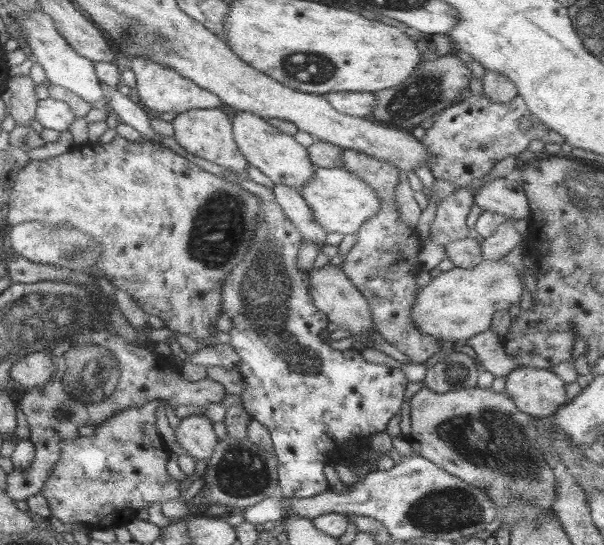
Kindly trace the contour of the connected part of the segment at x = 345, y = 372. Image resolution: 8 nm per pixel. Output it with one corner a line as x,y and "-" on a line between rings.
236,179
235,182
250,194
253,194
260,203
260,210
257,218
257,227
254,231
253,243
250,243
249,249
246,251
246,256
229,272
226,276
223,287
221,289
222,312
233,319
233,328
229,332
230,343
239,354
238,371
244,378
245,392
241,395
244,408
249,412
252,419
257,419
267,427
271,434
273,447
278,458
278,482
280,485
280,495
283,498
309,498
315,497
329,490
329,485
324,474
324,467
329,463
339,464
352,459
351,454
345,448
347,441
353,441
357,447
368,445
369,439
378,432
386,431
387,423
397,413
400,413
405,396
405,388
408,383
406,375
401,368
393,368
387,364
375,364
367,362
357,347
349,348
341,351
331,348
325,341
319,338
319,333
326,329
328,317
315,307
313,299
309,296
309,276
308,271
301,271
296,268
297,253
299,253
299,245
303,240
300,231
294,226
294,223
284,214
281,206
277,203
274,191
262,184
256,183
253,180

